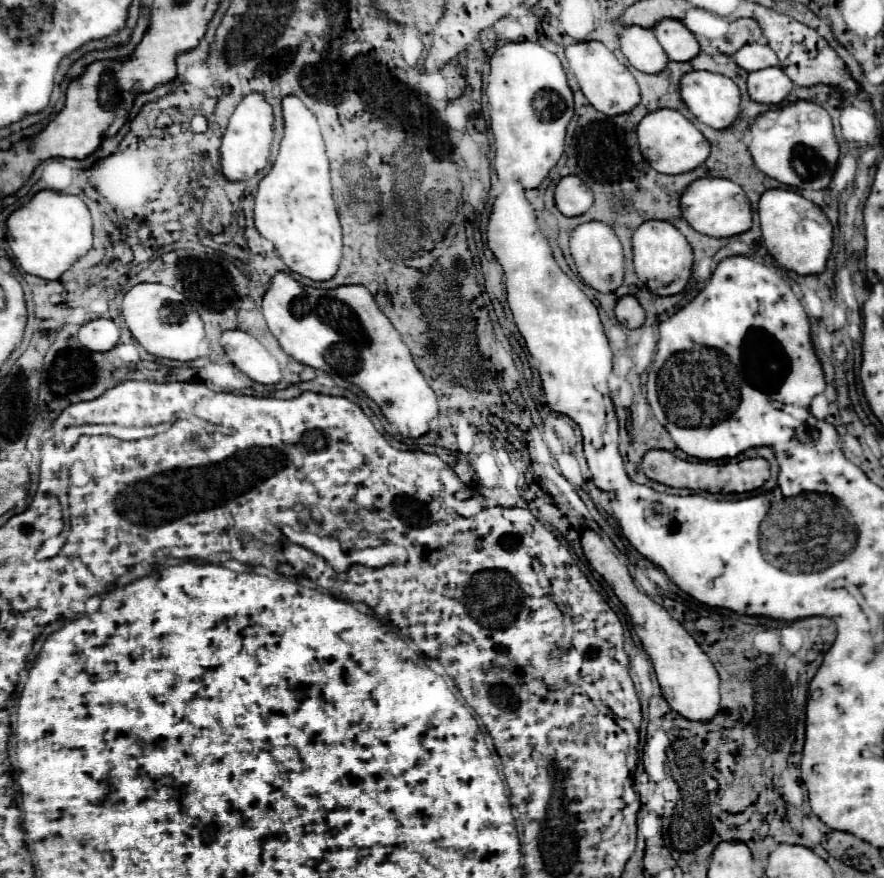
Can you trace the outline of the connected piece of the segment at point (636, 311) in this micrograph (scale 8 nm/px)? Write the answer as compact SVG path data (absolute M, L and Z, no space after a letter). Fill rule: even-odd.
M625 295L617 301L617 307L615 307L615 315L617 319L629 327L629 329L637 329L643 325L645 321L645 311L641 307L641 303L633 297L633 295Z

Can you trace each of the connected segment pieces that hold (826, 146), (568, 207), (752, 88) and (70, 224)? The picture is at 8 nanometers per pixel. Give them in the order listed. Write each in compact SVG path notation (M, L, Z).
M795 101L779 109L761 113L751 125L749 153L755 165L783 185L795 189L825 189L835 173L839 159L839 143L833 133L829 113L811 101Z
M567 175L557 183L555 205L567 217L577 217L593 205L593 191L575 175Z
M767 67L749 73L749 97L757 103L781 103L793 89L791 79L781 67Z
M39 191L7 217L7 245L19 267L43 279L59 279L75 259L91 249L91 215L81 197L63 191Z

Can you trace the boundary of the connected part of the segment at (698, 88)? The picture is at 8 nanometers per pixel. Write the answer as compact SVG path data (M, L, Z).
M691 71L681 79L681 97L687 103L689 111L705 125L713 127L713 129L727 129L737 113L739 113L739 105L741 105L741 93L739 87L725 75L719 73L709 73L709 71Z

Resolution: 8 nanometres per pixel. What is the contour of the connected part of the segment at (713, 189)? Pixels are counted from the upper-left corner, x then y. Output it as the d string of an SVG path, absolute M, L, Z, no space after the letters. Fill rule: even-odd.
M707 177L707 179L693 181L681 195L681 209L683 209L683 217L687 219L687 223L695 231L705 233L709 237L741 235L741 233L749 231L751 223L753 223L751 201L745 195L745 191L731 179Z

